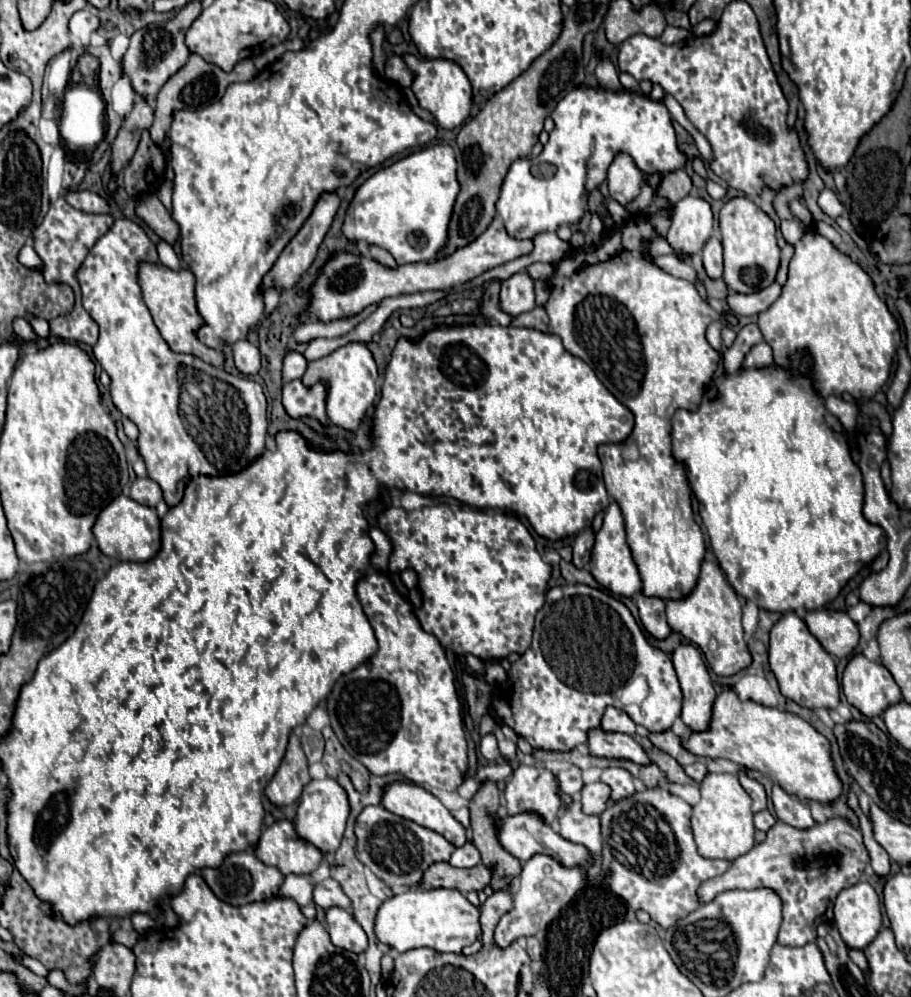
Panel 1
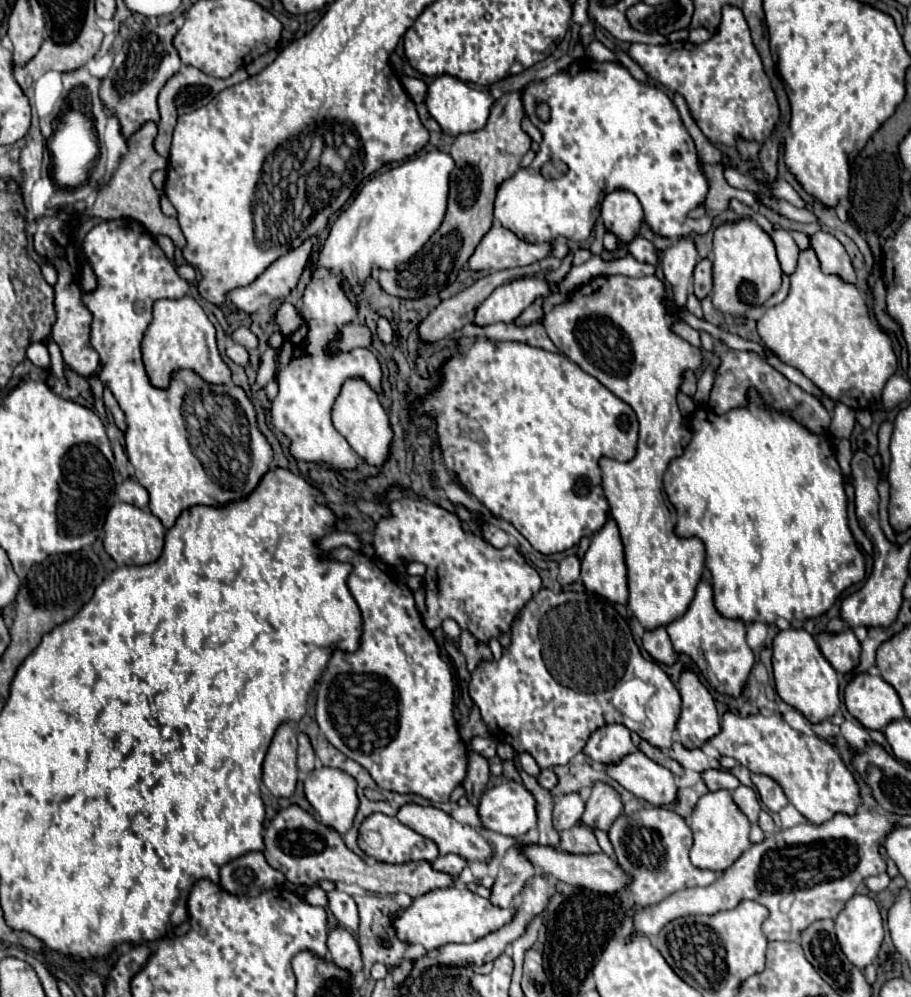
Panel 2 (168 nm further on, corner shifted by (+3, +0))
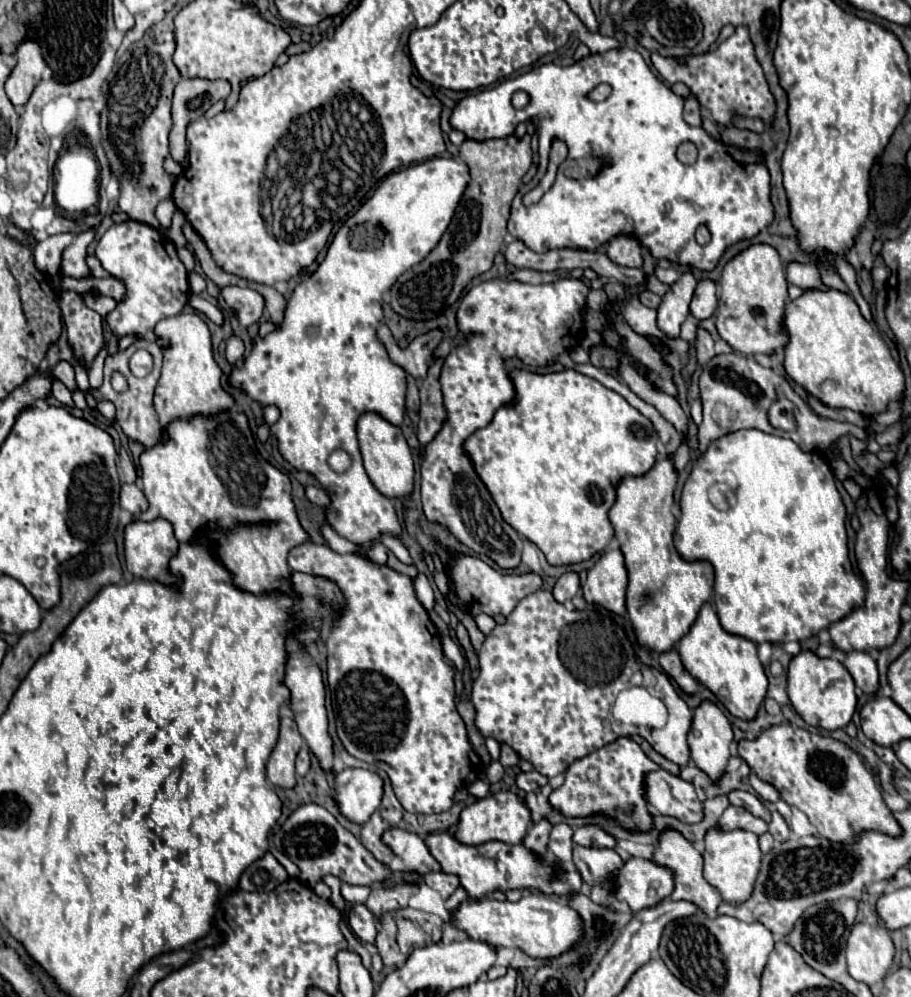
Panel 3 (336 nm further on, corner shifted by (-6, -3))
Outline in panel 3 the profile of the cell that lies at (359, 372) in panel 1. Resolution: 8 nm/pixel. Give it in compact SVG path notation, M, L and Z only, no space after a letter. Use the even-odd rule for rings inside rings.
M364 412L356 422L356 434L364 458L364 468L374 486L388 498L408 496L412 492L412 482L414 482L414 462L410 446L400 426L388 424L388 420L384 420L378 412Z

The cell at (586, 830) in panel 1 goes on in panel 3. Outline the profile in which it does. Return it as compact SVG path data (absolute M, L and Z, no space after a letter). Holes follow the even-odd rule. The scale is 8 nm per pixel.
M574 846L574 866L578 874L594 888L592 900L606 904L606 896L612 890L610 876L622 866L622 858L612 848L584 848Z

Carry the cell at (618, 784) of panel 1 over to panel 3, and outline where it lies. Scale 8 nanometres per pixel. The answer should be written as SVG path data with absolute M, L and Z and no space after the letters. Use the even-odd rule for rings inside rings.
M586 824L586 826L576 828L574 842L580 846L598 846L598 848L614 848L616 846L616 838L598 824Z

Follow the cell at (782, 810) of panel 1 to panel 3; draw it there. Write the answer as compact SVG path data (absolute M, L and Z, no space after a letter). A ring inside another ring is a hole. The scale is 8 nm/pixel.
M750 774L750 784L752 784L752 788L758 792L758 796L762 800L766 800L766 802L778 802L780 800L780 792L772 784L762 782L756 774Z

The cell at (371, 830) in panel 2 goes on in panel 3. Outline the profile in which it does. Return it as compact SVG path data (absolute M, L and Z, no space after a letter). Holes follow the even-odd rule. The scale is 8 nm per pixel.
M388 828L384 832L382 840L384 840L384 844L388 844L388 848L392 848L392 852L396 856L402 858L406 870L416 870L420 874L440 870L440 864L428 852L424 840L420 836L416 836L414 832L404 832L402 828Z

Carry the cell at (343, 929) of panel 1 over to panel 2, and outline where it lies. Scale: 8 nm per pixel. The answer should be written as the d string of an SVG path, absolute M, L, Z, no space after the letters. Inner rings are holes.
M335 927L331 933L329 933L329 939L327 939L327 949L331 953L331 961L349 971L351 975L357 975L361 969L363 969L363 963L361 963L361 951L359 951L359 945L357 941L351 937L351 933L343 927Z

